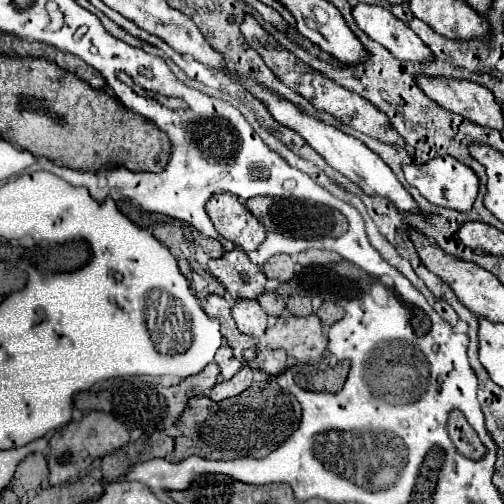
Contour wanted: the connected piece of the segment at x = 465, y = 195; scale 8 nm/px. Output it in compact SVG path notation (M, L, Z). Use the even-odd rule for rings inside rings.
M442 156L442 158L434 158L422 166L404 166L404 176L406 182L410 186L414 186L428 202L442 206L442 208L452 208L458 212L470 212L472 204L478 196L478 176L474 174L474 170L462 162L458 162L452 156Z

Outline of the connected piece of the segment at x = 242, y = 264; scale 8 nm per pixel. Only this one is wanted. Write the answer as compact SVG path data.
M240 248L226 252L222 258L210 260L208 270L226 286L234 300L258 298L264 292L266 274L260 270L260 266L252 264L248 254Z

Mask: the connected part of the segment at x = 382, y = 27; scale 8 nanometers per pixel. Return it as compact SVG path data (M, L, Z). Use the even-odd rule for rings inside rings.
M356 4L352 16L360 30L364 30L372 40L388 48L398 60L428 62L432 60L430 48L398 18L394 18L382 6Z

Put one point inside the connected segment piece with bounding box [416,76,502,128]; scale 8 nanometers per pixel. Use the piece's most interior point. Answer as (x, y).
(464, 97)

